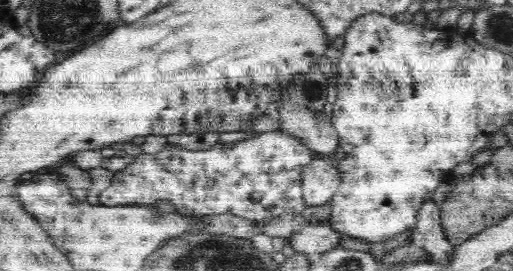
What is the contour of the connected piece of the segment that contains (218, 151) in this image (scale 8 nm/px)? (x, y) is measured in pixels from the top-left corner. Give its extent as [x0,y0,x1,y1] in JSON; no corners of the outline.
[99,131,314,223]

